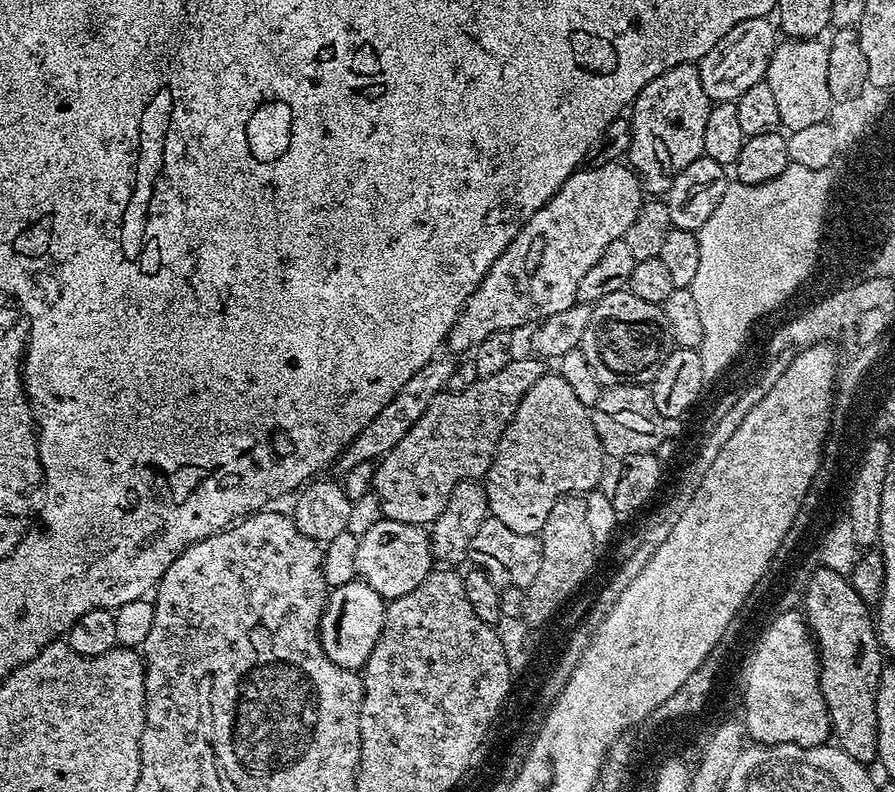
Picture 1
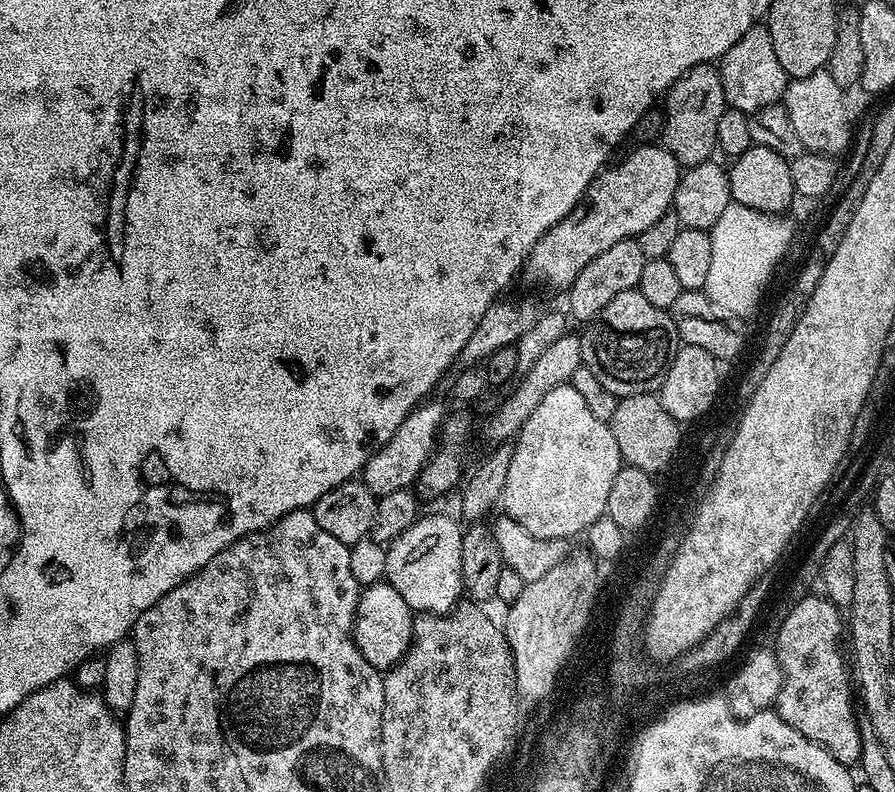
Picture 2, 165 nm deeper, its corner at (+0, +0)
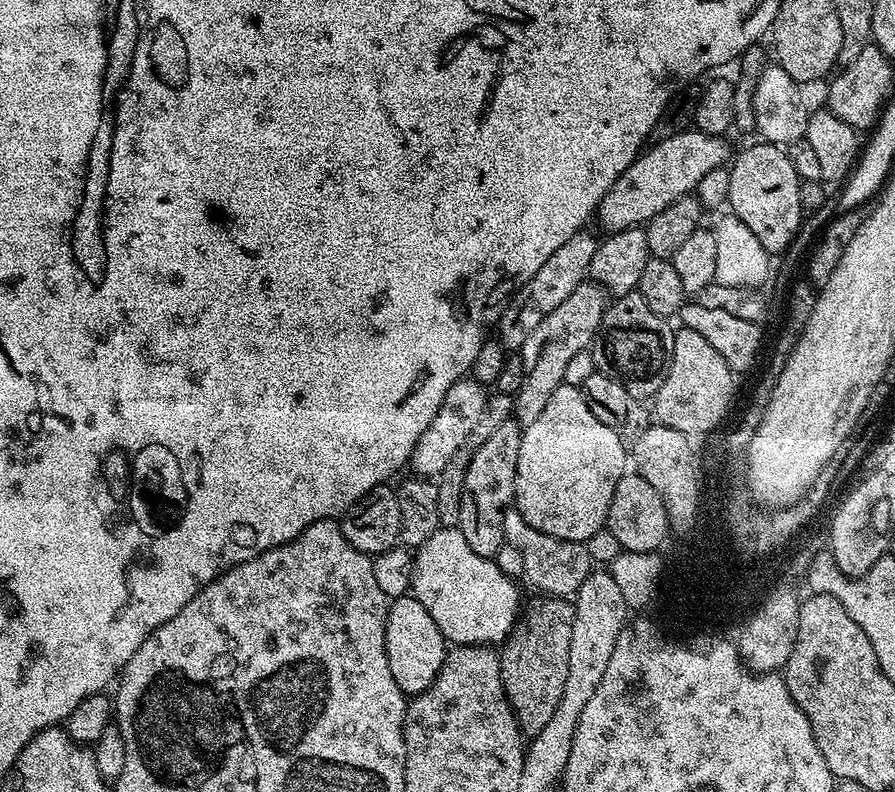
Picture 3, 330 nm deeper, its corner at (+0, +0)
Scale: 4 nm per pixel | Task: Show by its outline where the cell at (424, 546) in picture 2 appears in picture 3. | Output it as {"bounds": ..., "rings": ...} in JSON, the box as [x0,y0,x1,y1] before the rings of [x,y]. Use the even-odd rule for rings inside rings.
{"bounds":[411,527,520,646],"rings":[[[439,527],[420,548],[415,549],[412,561],[411,595],[415,596],[434,622],[442,630],[449,645],[479,644],[481,646],[500,646],[517,627],[516,615],[520,612],[520,592],[516,589],[517,581],[511,576],[502,574],[495,559],[479,556],[470,550],[470,545],[462,535],[459,527]]]}

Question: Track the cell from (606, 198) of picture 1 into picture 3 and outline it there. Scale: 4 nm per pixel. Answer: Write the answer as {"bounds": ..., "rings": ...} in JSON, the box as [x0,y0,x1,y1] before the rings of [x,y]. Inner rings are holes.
{"bounds":[598,130,730,234],"rings":[[[689,130],[645,147],[602,198],[598,220],[600,216],[600,224],[605,228],[603,231],[611,234],[647,225],[659,212],[666,210],[670,202],[678,202],[678,198],[695,193],[698,182],[702,182],[710,170],[729,163],[730,155],[724,142],[724,136]]]}

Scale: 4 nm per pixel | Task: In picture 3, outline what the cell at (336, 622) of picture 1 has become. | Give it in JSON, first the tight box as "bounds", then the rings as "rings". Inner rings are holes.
{"bounds":[384,594,446,698],"rings":[[[411,594],[400,596],[389,603],[384,645],[386,658],[390,662],[390,674],[394,674],[394,682],[398,682],[405,697],[411,698],[419,692],[425,692],[444,665],[446,641],[442,630],[438,630],[438,622],[430,618],[426,606],[422,606],[422,602],[418,602]]]}

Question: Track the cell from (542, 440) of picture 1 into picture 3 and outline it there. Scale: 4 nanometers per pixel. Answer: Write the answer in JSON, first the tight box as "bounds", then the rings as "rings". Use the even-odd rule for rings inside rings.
{"bounds":[515,384,626,542],"rings":[[[561,384],[558,390],[554,390],[554,394],[550,394],[550,402],[546,402],[537,420],[526,425],[520,433],[515,511],[520,512],[522,518],[534,526],[534,530],[542,530],[542,534],[581,542],[590,539],[607,525],[614,490],[626,474],[626,444],[624,448],[620,434],[617,429],[606,426],[606,422],[598,422],[598,418],[594,418],[580,388]]]}

